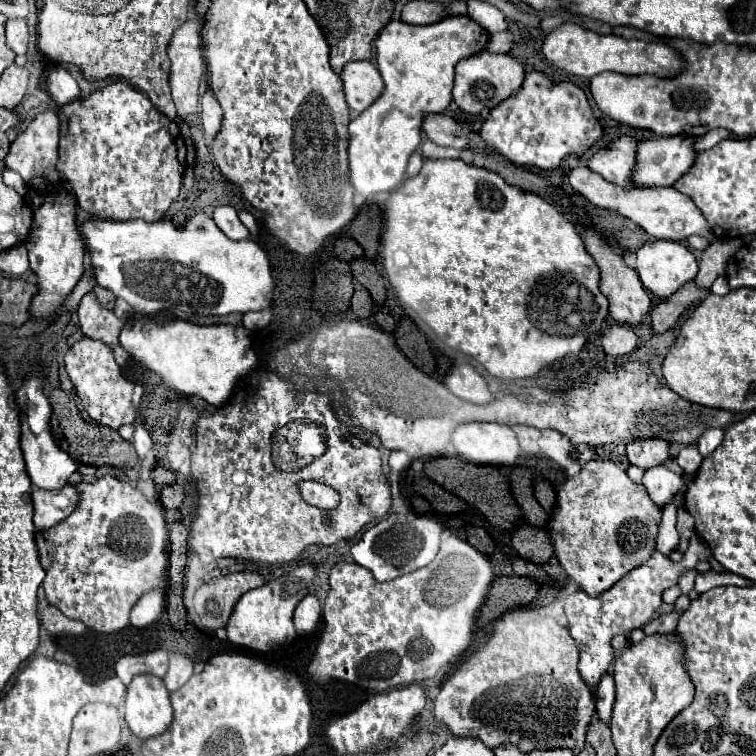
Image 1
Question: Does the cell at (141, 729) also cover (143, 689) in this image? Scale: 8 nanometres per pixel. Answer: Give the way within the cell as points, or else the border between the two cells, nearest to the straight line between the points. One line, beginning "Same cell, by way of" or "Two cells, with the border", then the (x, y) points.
Same cell, by way of (158, 719)

